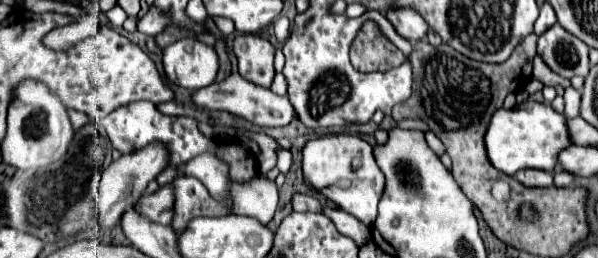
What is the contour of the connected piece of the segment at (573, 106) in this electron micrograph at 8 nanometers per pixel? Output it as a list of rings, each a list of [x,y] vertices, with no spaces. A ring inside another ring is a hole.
[[[568,87],[564,93],[564,115],[568,119],[576,117],[580,109],[580,91],[576,91],[574,87]]]

